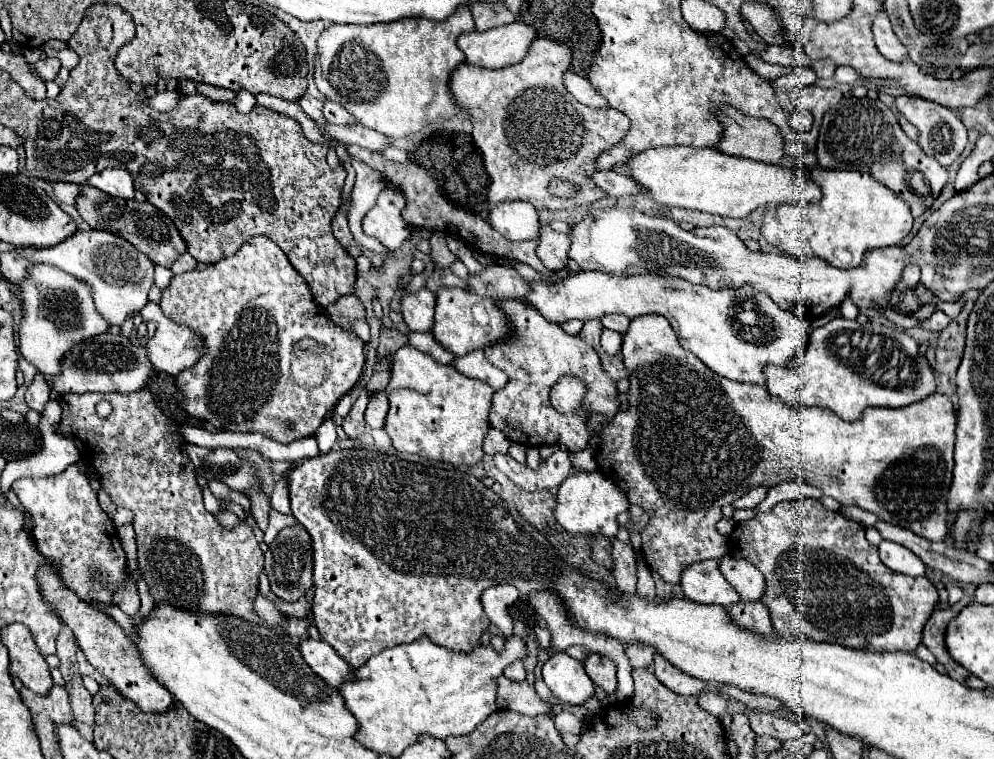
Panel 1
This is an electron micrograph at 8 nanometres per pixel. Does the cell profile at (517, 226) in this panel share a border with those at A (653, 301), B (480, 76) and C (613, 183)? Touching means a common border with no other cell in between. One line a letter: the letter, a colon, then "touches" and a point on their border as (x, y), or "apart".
A: apart
B: touches (516, 200)
C: apart

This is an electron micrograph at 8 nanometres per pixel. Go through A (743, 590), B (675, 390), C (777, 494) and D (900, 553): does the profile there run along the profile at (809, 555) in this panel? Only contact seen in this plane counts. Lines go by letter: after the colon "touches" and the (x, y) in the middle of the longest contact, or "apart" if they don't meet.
A: touches (755, 568)
B: touches (727, 545)
C: touches (777, 503)
D: touches (894, 570)

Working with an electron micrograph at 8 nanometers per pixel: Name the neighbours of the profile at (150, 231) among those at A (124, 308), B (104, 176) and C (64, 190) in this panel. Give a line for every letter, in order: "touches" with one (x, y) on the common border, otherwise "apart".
A: touches (128, 241)
B: touches (108, 192)
C: touches (78, 194)

